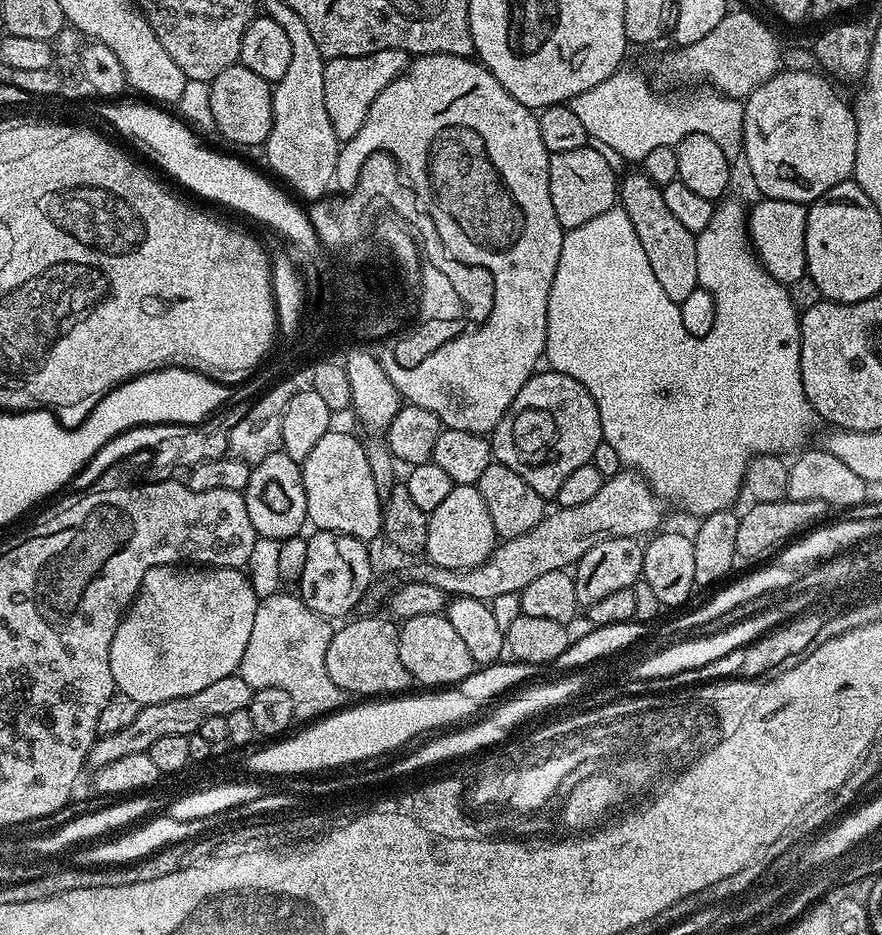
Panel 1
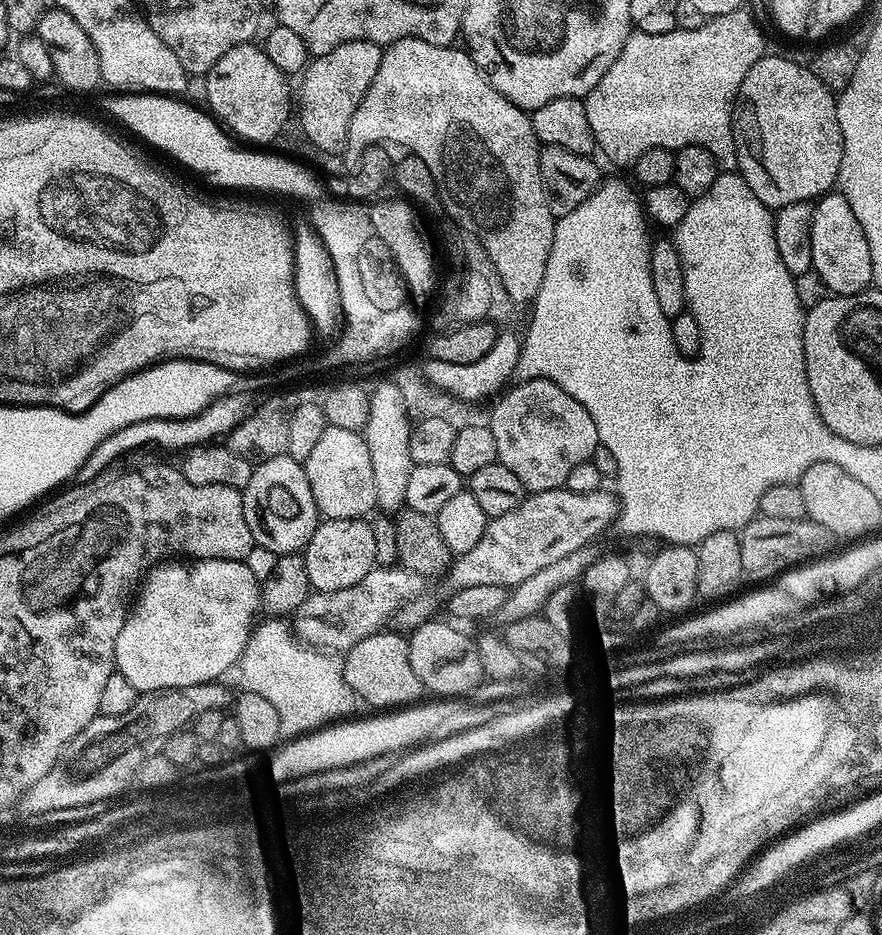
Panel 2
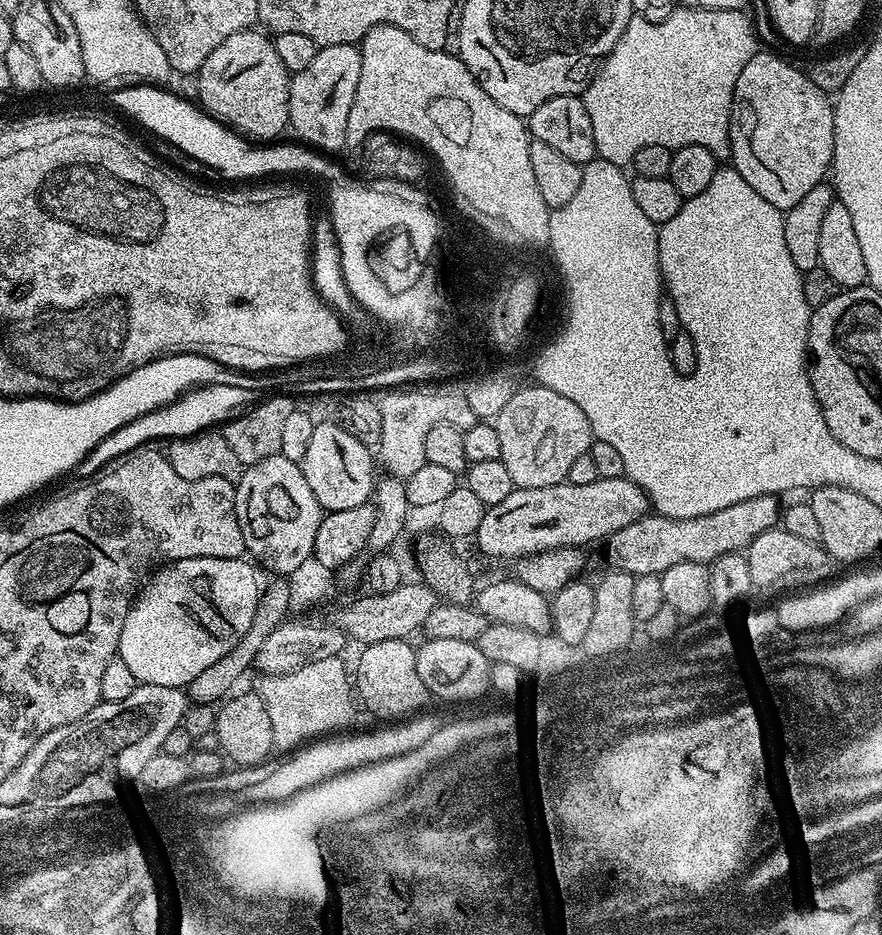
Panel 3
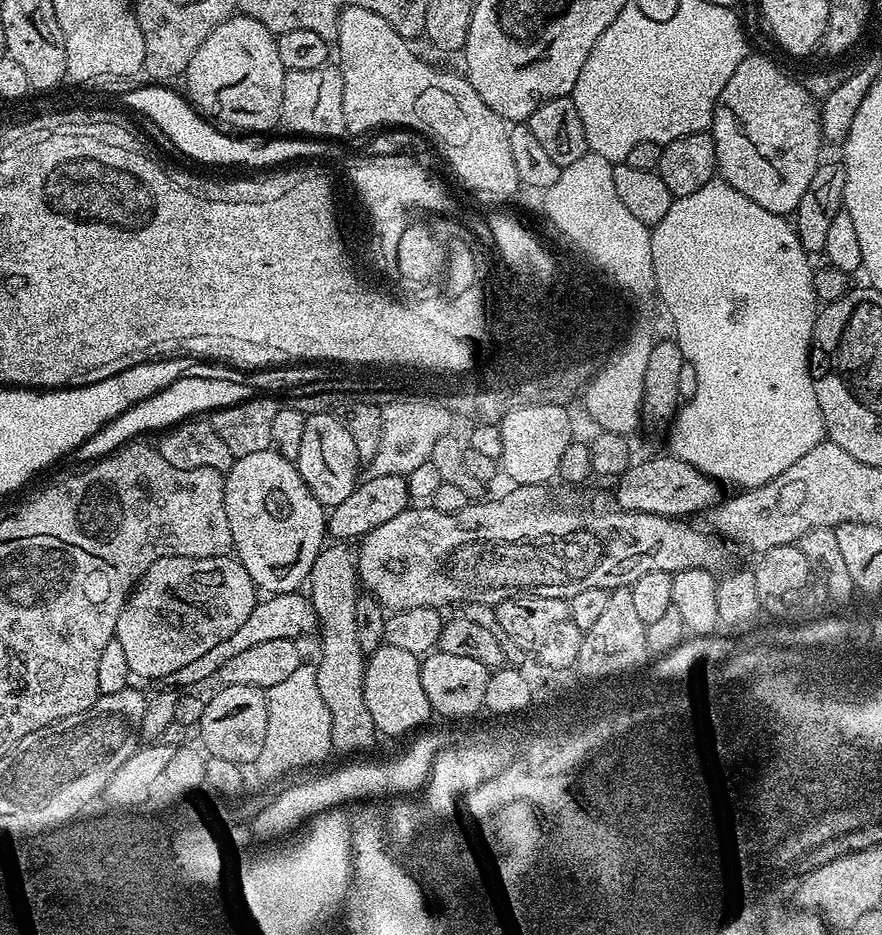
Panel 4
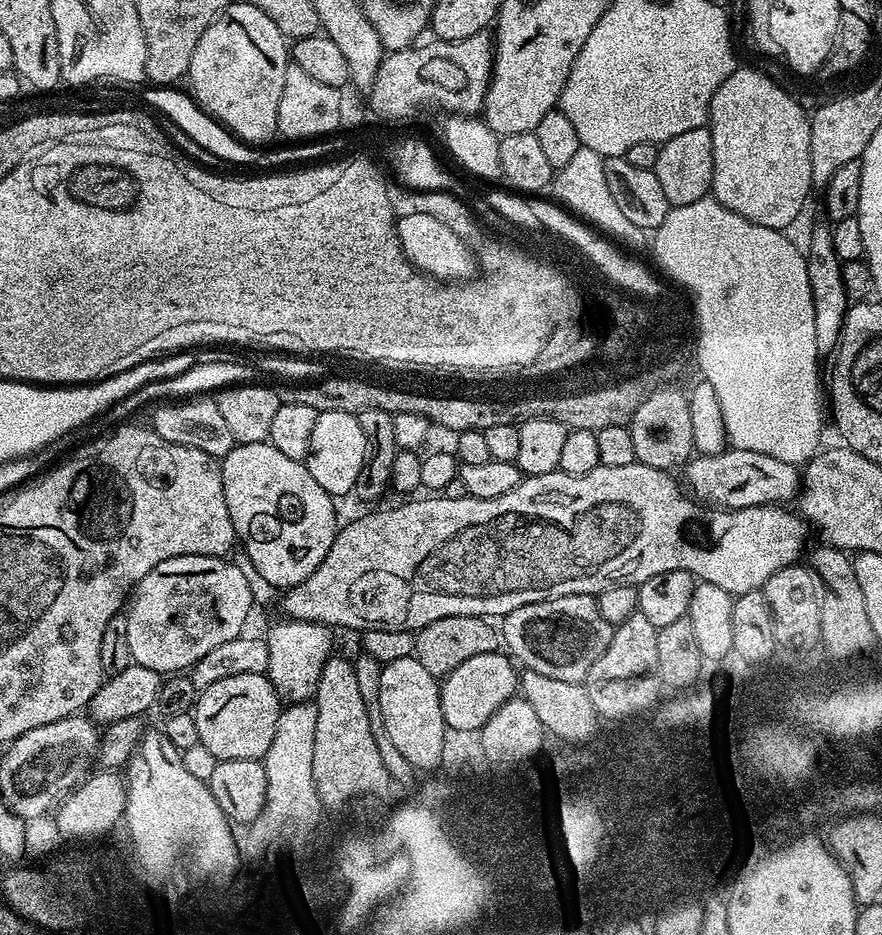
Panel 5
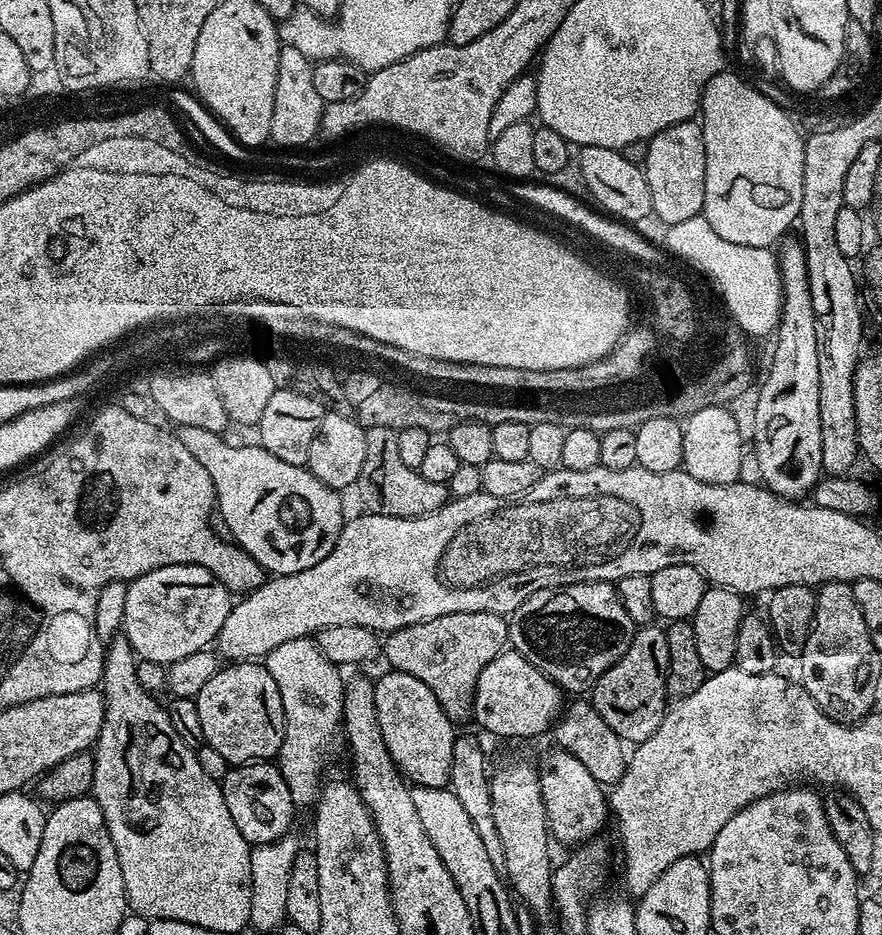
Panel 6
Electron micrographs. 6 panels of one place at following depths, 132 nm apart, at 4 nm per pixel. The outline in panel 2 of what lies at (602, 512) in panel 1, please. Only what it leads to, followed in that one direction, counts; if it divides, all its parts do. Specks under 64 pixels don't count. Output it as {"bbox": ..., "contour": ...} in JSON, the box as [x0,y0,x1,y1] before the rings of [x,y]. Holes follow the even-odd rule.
{"bbox":[294,566,426,654],"contour":[[[377,566],[354,586],[333,592],[313,591],[294,613],[294,628],[305,643],[332,654],[343,654],[370,634],[381,631],[384,624],[403,604],[416,600],[424,592],[426,576],[403,566]]]}

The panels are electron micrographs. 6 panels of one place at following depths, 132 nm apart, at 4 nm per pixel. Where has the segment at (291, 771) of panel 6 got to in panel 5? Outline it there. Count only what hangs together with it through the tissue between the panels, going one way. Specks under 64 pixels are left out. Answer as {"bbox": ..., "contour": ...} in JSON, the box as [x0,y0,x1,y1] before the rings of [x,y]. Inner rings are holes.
{"bbox":[266,619,333,703],"contour":[[[285,619],[274,625],[268,636],[268,671],[266,673],[276,693],[287,703],[309,701],[316,693],[317,682],[329,657],[333,655],[332,634],[329,625]]]}

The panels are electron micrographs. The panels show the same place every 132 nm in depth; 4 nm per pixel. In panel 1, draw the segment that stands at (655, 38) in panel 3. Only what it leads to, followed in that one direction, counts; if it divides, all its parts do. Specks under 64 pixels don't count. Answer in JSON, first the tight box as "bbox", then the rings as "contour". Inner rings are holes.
{"bbox":[570,70,744,162],"contour":[[[618,70],[606,78],[606,82],[598,82],[598,86],[578,94],[570,102],[575,116],[582,121],[582,126],[586,126],[586,134],[601,149],[617,152],[624,160],[643,162],[646,154],[657,146],[675,146],[690,134],[706,134],[706,138],[718,142],[728,161],[741,159],[744,150],[744,106],[741,101],[707,90],[694,93],[681,104],[671,104],[660,97],[663,95],[653,87],[645,73],[644,77],[640,72],[624,71]]]}

